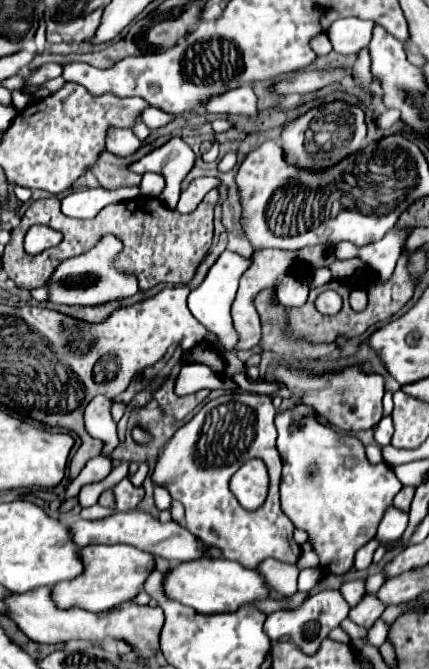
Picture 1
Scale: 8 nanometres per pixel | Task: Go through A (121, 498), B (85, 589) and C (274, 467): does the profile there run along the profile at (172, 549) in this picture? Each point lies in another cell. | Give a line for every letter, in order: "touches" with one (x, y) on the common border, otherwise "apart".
A: touches (126, 511)
B: touches (117, 543)
C: touches (196, 537)

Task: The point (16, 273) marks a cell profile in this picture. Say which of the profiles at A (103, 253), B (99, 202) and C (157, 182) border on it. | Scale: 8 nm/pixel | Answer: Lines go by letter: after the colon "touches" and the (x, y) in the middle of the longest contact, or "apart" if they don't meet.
A: touches (113, 264)
B: touches (94, 215)
C: touches (149, 197)

